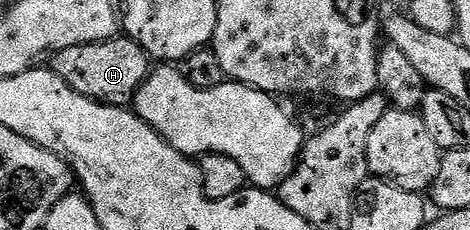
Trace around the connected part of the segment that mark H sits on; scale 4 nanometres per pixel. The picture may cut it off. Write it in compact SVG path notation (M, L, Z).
M119 34L110 40L68 46L51 57L49 68L57 74L57 78L61 78L61 82L65 82L65 86L69 86L69 90L96 100L98 104L127 108L134 101L143 80L151 75L153 61L137 42Z

